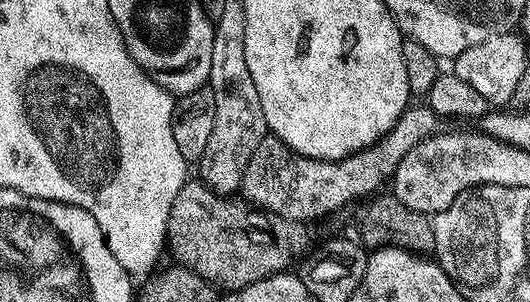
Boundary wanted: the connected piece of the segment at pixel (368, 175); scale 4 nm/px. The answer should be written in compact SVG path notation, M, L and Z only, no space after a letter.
M408 106L393 129L389 129L389 133L382 135L376 143L344 159L305 157L285 145L276 135L265 135L243 171L240 187L242 196L244 194L243 197L256 208L305 224L310 224L311 219L341 210L354 199L366 200L374 196L382 188L379 186L394 176L405 153L440 130L441 120L430 107L415 106Z

